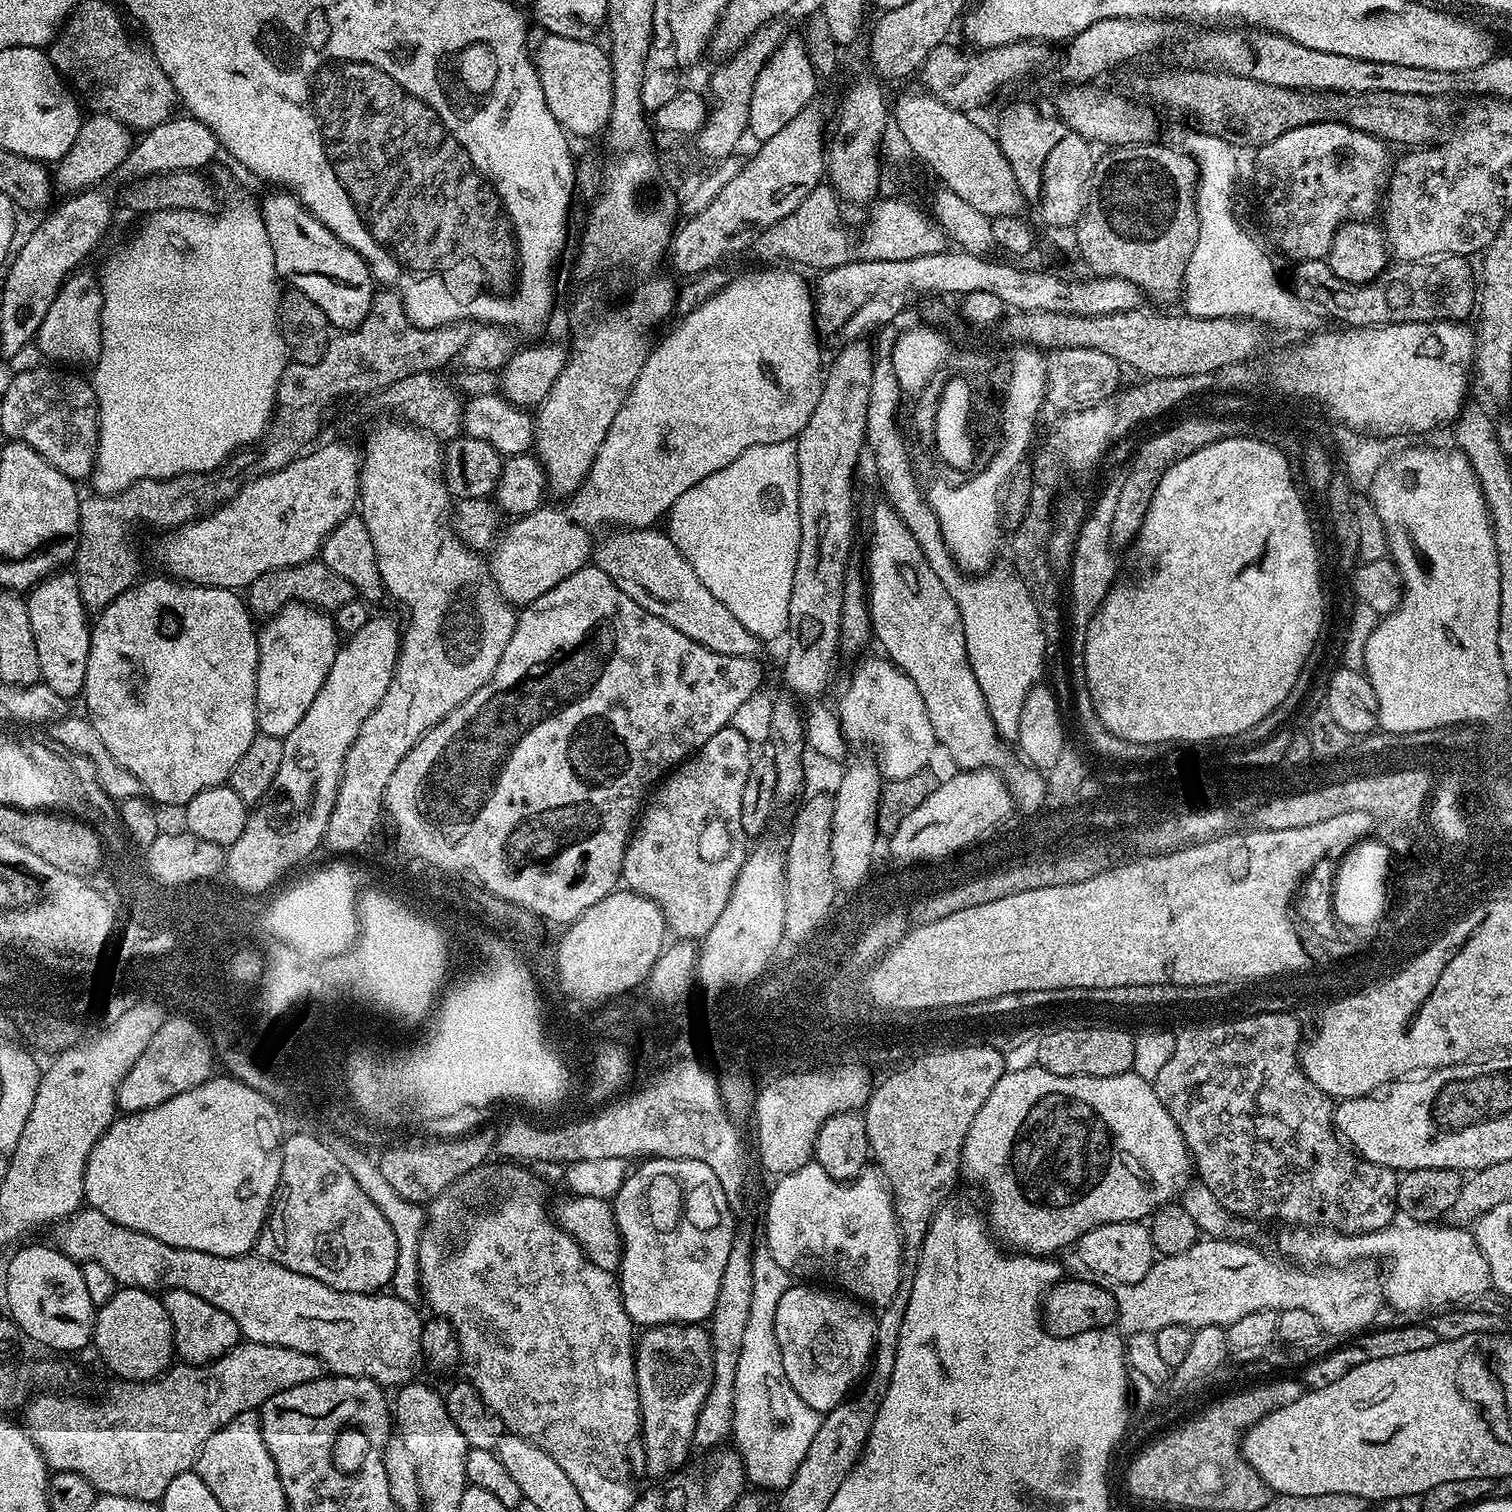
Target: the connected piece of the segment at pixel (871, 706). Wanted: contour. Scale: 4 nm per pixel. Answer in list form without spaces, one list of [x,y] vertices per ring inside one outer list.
[[[877,656],[853,670],[840,696],[840,729],[849,745],[869,744],[876,751],[874,763],[885,781],[910,778],[931,765],[932,751],[938,748],[934,726],[930,726],[930,714],[926,714],[918,686],[891,660]]]

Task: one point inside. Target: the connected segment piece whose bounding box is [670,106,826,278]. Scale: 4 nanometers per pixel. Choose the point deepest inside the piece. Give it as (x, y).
(786, 168)

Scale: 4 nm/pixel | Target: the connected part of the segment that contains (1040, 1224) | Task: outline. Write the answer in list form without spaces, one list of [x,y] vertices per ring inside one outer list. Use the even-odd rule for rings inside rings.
[[[1037,1066],[1026,1069],[1013,1067],[1011,1070],[1005,1071],[1002,1078],[998,1078],[994,1090],[990,1090],[990,1098],[986,1098],[986,1102],[982,1102],[982,1110],[978,1110],[978,1114],[966,1134],[960,1158],[963,1179],[966,1178],[970,1183],[977,1184],[988,1195],[986,1219],[993,1237],[1001,1245],[1007,1246],[1017,1253],[1041,1258],[1051,1257],[1056,1254],[1052,1252],[1060,1252],[1063,1248],[1071,1249],[1076,1241],[1082,1238],[1082,1234],[1086,1234],[1098,1226],[1106,1226],[1114,1222],[1130,1222],[1131,1220],[1147,1221],[1154,1210],[1173,1203],[1180,1196],[1194,1168],[1192,1155],[1188,1152],[1188,1147],[1178,1126],[1170,1118],[1166,1106],[1162,1106],[1155,1087],[1149,1081],[1143,1080],[1138,1073],[1131,1071],[1117,1076],[1059,1076],[1050,1074],[1046,1069]]]

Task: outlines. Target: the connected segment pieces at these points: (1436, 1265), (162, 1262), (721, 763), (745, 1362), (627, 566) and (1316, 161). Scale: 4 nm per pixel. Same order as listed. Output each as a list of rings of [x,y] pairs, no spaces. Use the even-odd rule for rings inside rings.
[[[1393,1223],[1377,1232],[1356,1232],[1353,1236],[1322,1227],[1296,1230],[1293,1236],[1281,1238],[1279,1255],[1300,1266],[1330,1268],[1347,1266],[1353,1262],[1388,1260],[1388,1276],[1386,1272],[1382,1280],[1384,1298],[1387,1307],[1397,1308],[1400,1312],[1431,1313],[1445,1306],[1459,1305],[1459,1300],[1485,1295],[1488,1263],[1476,1245],[1475,1235],[1467,1227],[1440,1228],[1432,1240],[1431,1223],[1400,1223]]]
[[[81,1207],[66,1220],[55,1225],[55,1247],[77,1262],[89,1264],[98,1262],[107,1272],[114,1274],[117,1285],[126,1288],[145,1288],[153,1294],[165,1290],[190,1290],[198,1294],[202,1302],[218,1306],[218,1310],[230,1314],[238,1322],[240,1335],[245,1341],[254,1344],[282,1346],[310,1354],[320,1360],[321,1365],[333,1376],[353,1376],[370,1378],[385,1389],[392,1390],[402,1384],[415,1381],[416,1371],[422,1365],[420,1335],[424,1330],[422,1316],[419,1316],[410,1305],[396,1296],[388,1294],[367,1294],[365,1292],[339,1292],[306,1274],[286,1270],[286,1266],[275,1264],[255,1254],[247,1256],[219,1256],[206,1254],[202,1250],[186,1250],[178,1246],[166,1246],[150,1234],[118,1226],[106,1214],[96,1208]]]
[[[731,726],[718,730],[697,752],[661,779],[638,816],[624,855],[622,884],[627,891],[652,900],[660,908],[673,937],[699,941],[722,918],[734,882],[744,865],[746,837],[742,830],[742,790],[754,755],[753,745]]]
[[[756,1250],[752,1254],[752,1273],[754,1274],[754,1294],[750,1297],[750,1318],[746,1321],[746,1331],[742,1337],[742,1354],[738,1354],[738,1370],[734,1374],[734,1402],[732,1403],[731,1439],[744,1459],[744,1474],[749,1485],[760,1488],[776,1488],[782,1490],[794,1478],[798,1466],[802,1466],[802,1458],[806,1458],[806,1450],[820,1429],[821,1413],[815,1412],[796,1391],[786,1378],[786,1370],[782,1366],[782,1350],[779,1348],[775,1334],[775,1314],[782,1296],[793,1287],[794,1277],[766,1250]]]
[[[653,526],[613,531],[616,532],[613,536],[606,537],[597,548],[595,545],[595,567],[600,568],[610,578],[610,582],[614,582],[614,586],[622,590],[622,594],[630,594],[630,598],[634,598],[634,602],[638,602],[642,610],[662,618],[667,624],[674,626],[674,630],[686,634],[686,638],[699,644],[705,644],[708,649],[718,654],[759,657],[762,641],[746,630],[746,627],[730,614],[726,606],[710,594],[710,590],[699,580],[694,566],[679,552],[678,547],[668,537],[667,531],[660,529],[659,532],[658,529],[659,527]]]
[[[1327,120],[1326,122],[1318,122],[1317,124],[1307,124],[1306,126],[1298,126],[1286,130],[1286,134],[1282,134],[1282,138],[1274,138],[1274,142],[1270,142],[1266,146],[1255,149],[1256,156],[1256,188],[1260,191],[1260,208],[1264,211],[1264,220],[1268,223],[1268,236],[1292,259],[1292,262],[1301,260],[1323,260],[1327,257],[1328,252],[1332,248],[1334,242],[1334,234],[1343,224],[1350,220],[1367,221],[1372,215],[1377,215],[1378,209],[1382,204],[1382,193],[1385,191],[1387,182],[1394,167],[1393,149],[1389,147],[1385,141],[1363,132],[1357,128],[1350,127],[1349,124],[1342,124],[1338,120]]]

